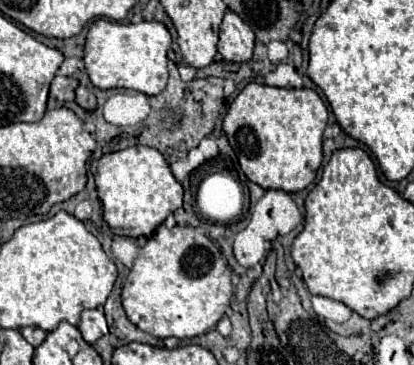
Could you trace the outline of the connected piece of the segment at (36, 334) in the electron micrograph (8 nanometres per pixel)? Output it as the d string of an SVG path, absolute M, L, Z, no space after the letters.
M24 327L24 329L20 329L20 333L22 333L24 339L26 339L30 345L34 345L34 347L38 347L38 345L46 339L46 331L42 331L40 327Z

